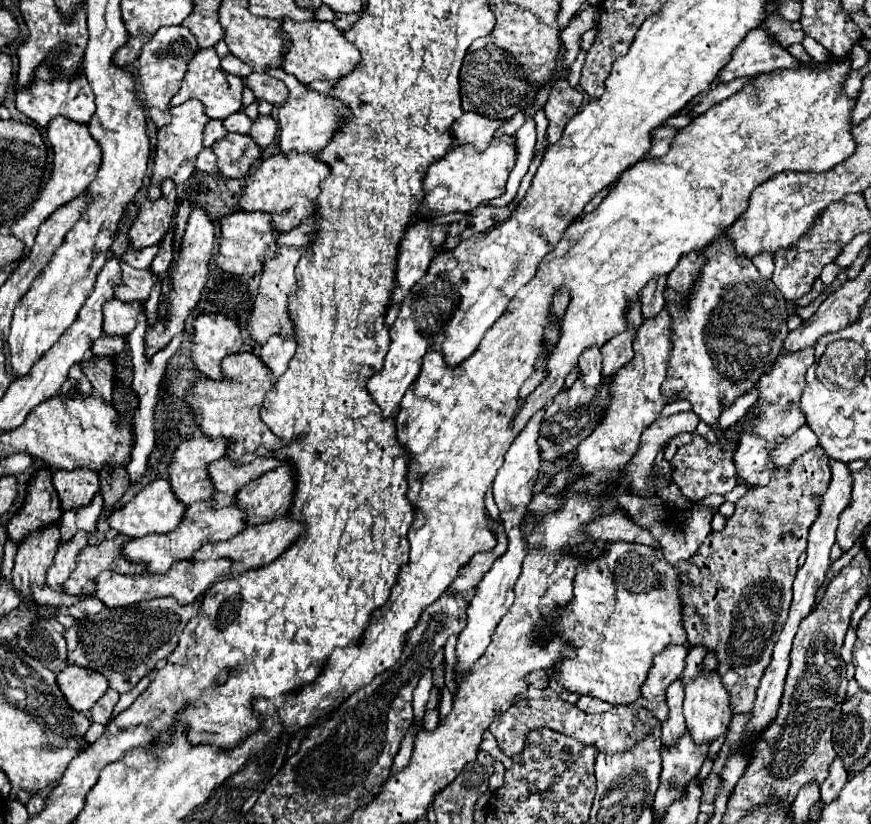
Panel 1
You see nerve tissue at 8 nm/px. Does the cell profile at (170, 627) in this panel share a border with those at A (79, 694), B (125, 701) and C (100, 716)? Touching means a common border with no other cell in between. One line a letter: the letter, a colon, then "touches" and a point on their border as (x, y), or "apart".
A: touches (94, 669)
B: touches (136, 684)
C: touches (115, 690)

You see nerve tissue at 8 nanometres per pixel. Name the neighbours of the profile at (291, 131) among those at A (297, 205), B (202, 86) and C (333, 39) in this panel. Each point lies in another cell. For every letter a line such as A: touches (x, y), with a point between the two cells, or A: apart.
A: touches (298, 152)
B: apart
C: touches (294, 76)

